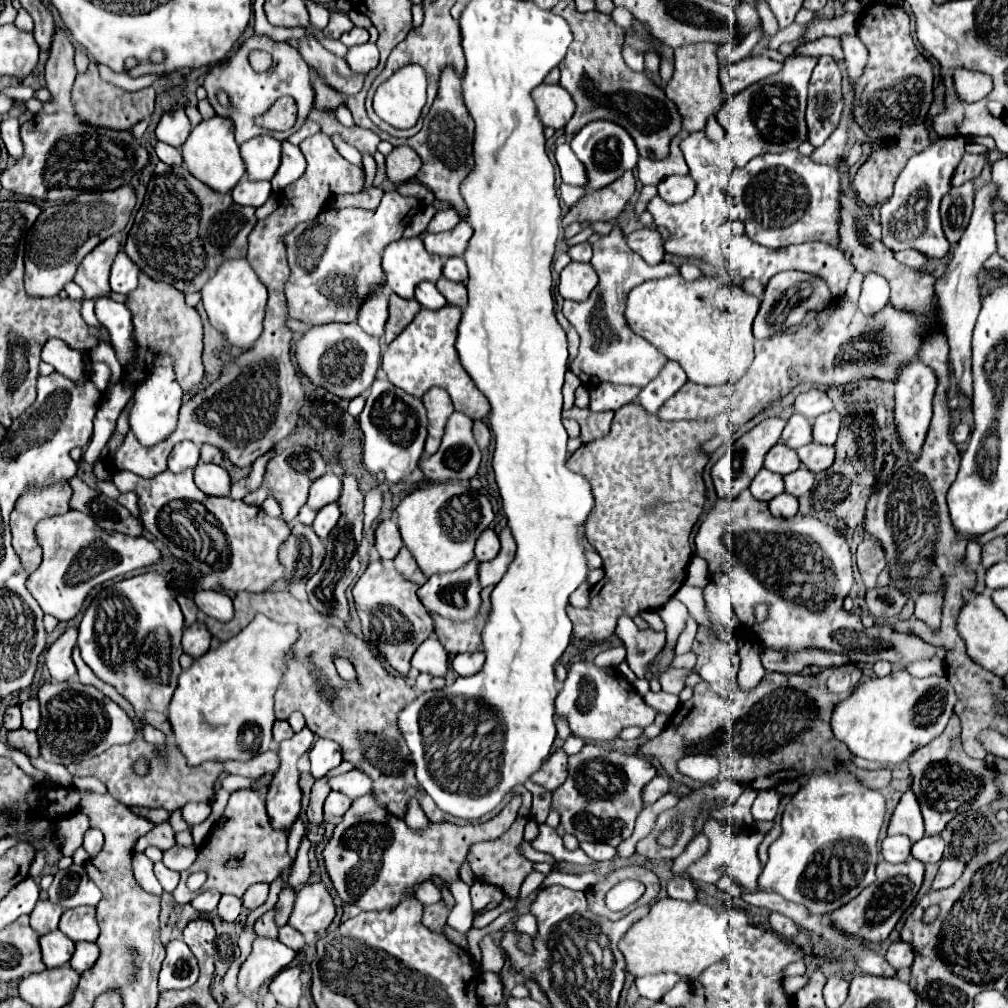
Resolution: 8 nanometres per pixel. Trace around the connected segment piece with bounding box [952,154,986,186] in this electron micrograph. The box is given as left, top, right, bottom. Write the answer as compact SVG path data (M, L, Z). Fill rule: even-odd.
M966 154L964 160L962 160L962 164L958 166L954 178L952 178L952 186L960 186L960 184L964 184L966 180L974 180L974 178L982 172L984 162L986 162L986 158L978 158L978 156Z

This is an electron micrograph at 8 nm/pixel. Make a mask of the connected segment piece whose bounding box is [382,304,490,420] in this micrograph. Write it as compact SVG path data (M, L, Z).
M450 304L440 310L422 308L416 318L408 324L408 328L388 346L382 358L382 368L388 380L404 392L422 398L430 388L440 386L448 390L452 404L458 412L472 416L472 420L484 420L490 414L490 404L484 394L472 384L472 378L464 372L454 348L460 316L462 310Z

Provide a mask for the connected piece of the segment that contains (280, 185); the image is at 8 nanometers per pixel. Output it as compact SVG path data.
M288 140L282 142L282 164L276 172L276 176L272 178L272 192L280 194L288 184L296 182L306 170L306 160L300 152L298 146L290 144Z

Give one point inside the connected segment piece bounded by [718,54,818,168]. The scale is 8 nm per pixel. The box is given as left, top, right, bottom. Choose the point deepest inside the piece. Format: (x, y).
(769, 116)

